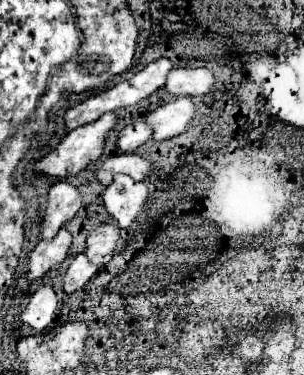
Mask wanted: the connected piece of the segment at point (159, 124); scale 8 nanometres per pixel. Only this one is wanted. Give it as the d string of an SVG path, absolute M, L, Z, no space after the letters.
M178 97L146 115L154 141L172 139L186 131L194 115L194 103L188 97Z

